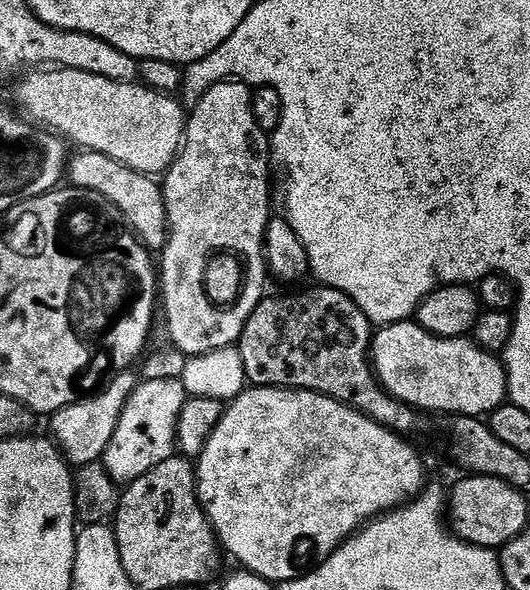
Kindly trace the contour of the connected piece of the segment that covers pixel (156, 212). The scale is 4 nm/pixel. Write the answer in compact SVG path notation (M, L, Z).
M79 151L79 154L72 156L69 161L69 181L75 189L84 191L88 189L91 193L100 193L107 201L112 201L125 216L131 220L130 228L134 230L140 241L144 242L151 251L162 251L167 245L167 208L163 202L163 190L158 184L155 185L150 176L145 173L136 173L128 165L122 165L119 161L115 161L109 155L104 153L96 153L94 151Z

